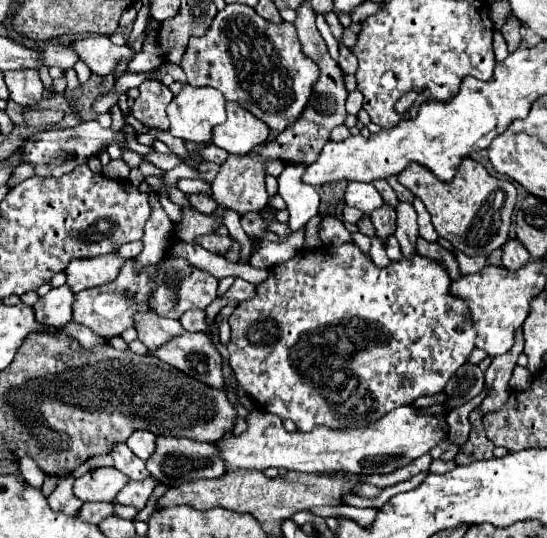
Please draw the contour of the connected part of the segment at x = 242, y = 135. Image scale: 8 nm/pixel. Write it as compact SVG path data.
M226 103L228 119L214 127L212 143L228 153L246 155L256 145L264 145L270 137L270 129L258 117L240 109L238 103Z

